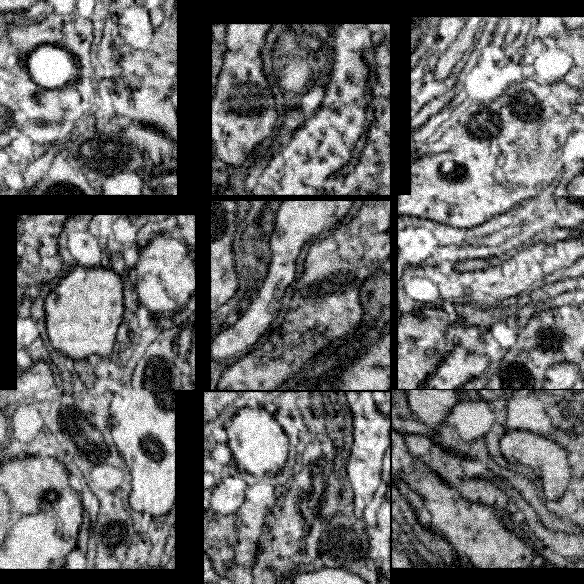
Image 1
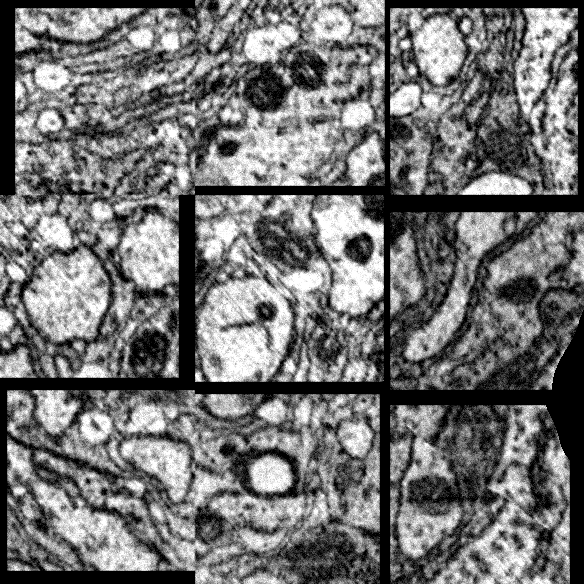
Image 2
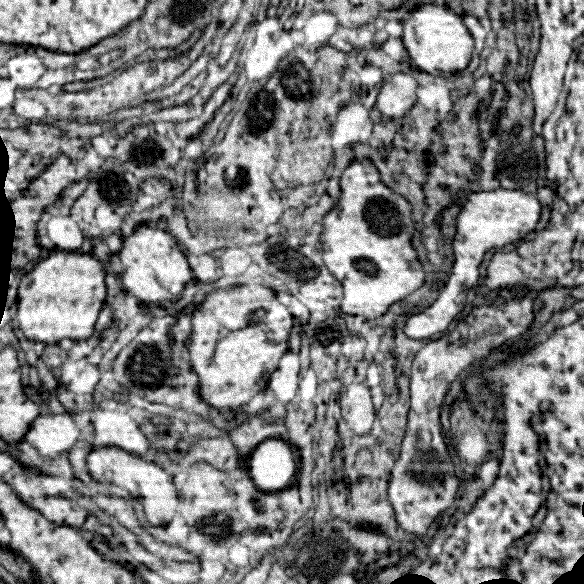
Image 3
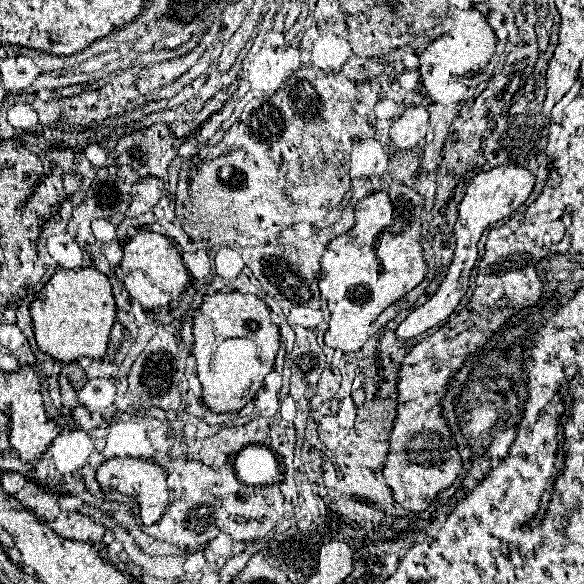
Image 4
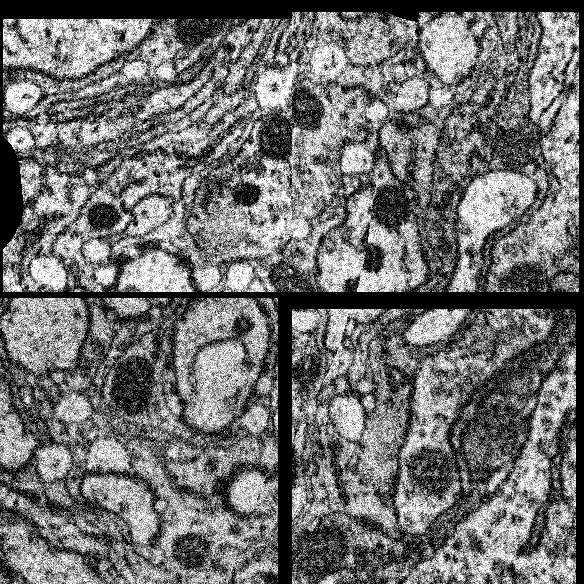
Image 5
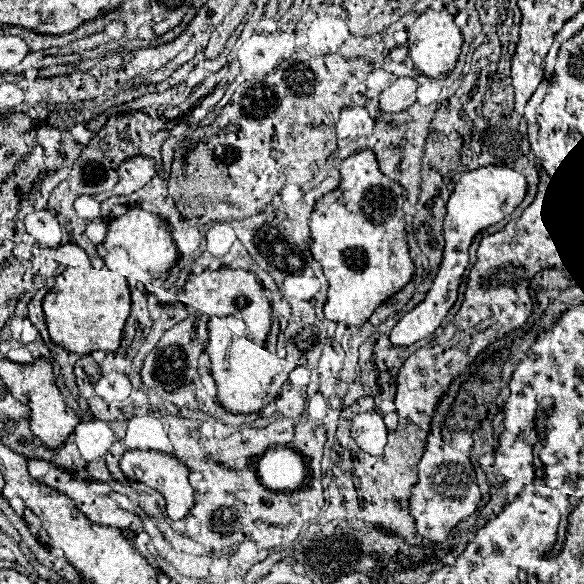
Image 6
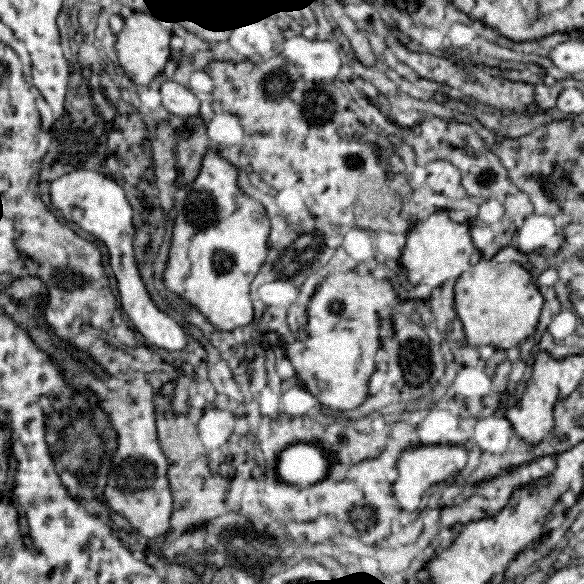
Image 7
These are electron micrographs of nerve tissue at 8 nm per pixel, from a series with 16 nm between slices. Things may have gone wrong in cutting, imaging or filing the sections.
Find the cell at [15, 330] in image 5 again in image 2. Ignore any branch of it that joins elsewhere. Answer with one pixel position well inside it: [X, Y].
[69, 295]

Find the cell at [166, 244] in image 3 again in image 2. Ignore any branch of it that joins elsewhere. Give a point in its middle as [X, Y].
[154, 253]

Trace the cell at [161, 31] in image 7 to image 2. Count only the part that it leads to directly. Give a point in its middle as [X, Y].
[439, 50]

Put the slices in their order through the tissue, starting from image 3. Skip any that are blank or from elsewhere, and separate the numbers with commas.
3, 1, 4, 6, 5, 7, 2

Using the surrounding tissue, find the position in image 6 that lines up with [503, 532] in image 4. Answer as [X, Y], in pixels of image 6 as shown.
[521, 560]

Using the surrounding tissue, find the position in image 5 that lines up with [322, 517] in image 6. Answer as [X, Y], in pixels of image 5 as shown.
[305, 514]

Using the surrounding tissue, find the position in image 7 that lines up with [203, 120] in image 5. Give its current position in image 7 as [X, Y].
[395, 88]

